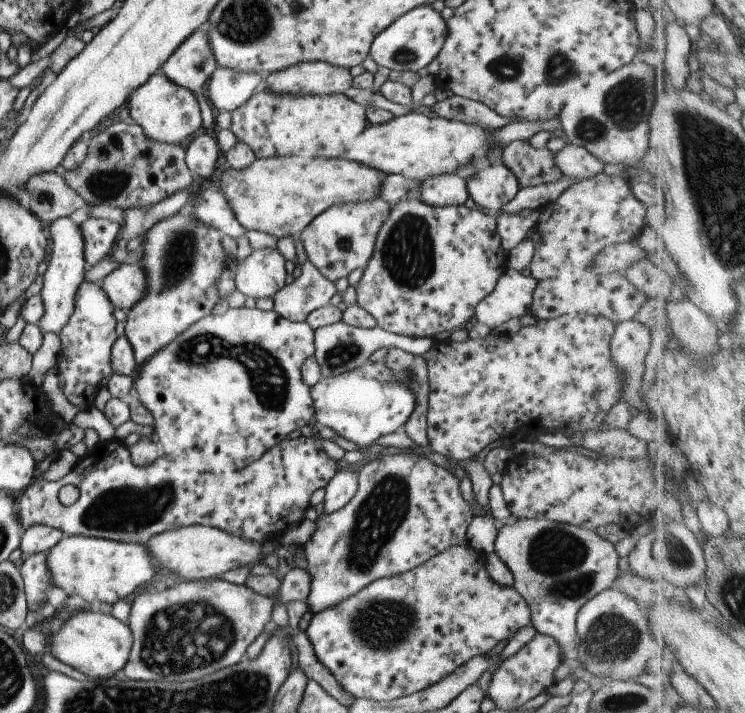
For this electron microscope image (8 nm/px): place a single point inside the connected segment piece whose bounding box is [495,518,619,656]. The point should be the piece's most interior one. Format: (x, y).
(557, 567)

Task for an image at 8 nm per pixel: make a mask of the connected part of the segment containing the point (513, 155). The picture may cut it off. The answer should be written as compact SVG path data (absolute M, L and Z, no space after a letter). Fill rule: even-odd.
M525 140L508 144L503 150L502 162L516 175L521 188L552 184L563 176L554 153L547 147L534 148Z

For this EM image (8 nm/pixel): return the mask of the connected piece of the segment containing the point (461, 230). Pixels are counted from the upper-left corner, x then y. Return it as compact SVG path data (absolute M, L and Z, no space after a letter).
M410 192L391 206L387 220L380 225L371 259L355 286L356 300L377 322L395 335L433 338L444 330L459 330L475 316L476 305L490 294L507 266L507 253L496 226L496 213L464 205L435 207Z

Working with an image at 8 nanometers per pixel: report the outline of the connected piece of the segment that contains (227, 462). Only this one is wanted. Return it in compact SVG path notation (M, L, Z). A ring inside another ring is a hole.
M258 307L237 309L229 308L221 315L208 315L197 320L189 326L182 334L179 334L172 342L169 342L158 353L151 356L141 366L139 376L132 374L133 387L137 392L137 399L140 404L150 410L154 417L154 432L158 434L158 440L167 457L170 457L178 467L189 471L192 474L221 473L226 471L240 470L250 462L259 459L267 450L276 446L280 441L293 435L298 435L301 428L304 428L315 418L311 387L301 377L300 368L303 362L312 356L315 351L315 330L307 322L294 322L282 318L272 311L263 311Z

